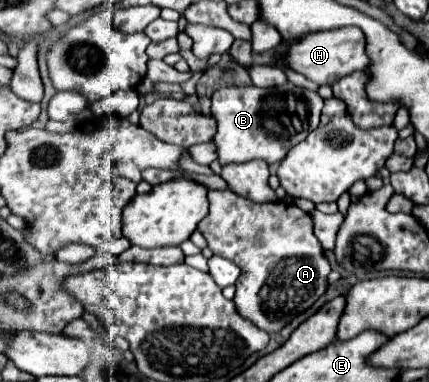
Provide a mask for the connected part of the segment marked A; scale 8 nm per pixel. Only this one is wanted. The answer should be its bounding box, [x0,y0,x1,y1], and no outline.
[198,189,330,333]

